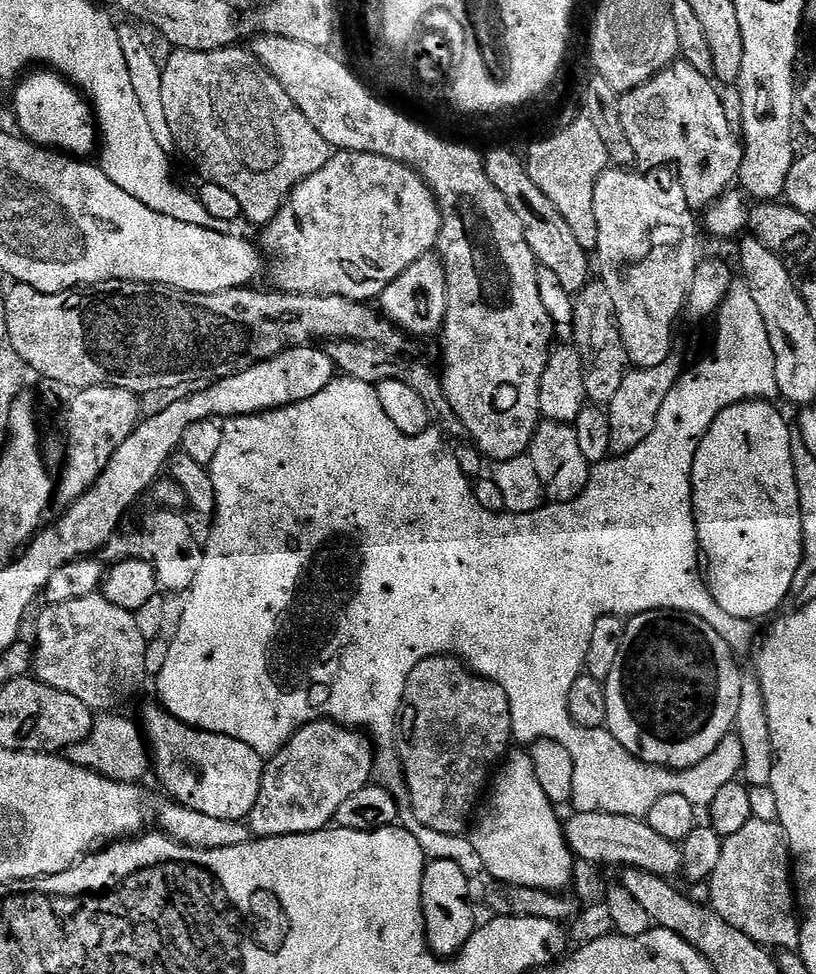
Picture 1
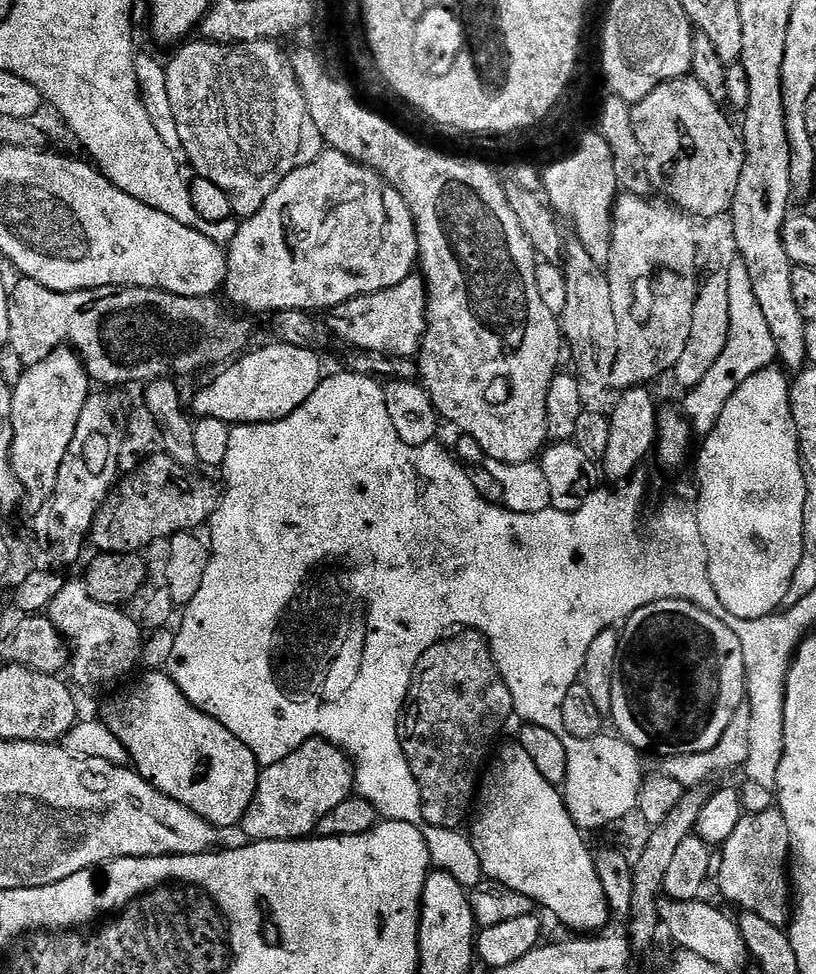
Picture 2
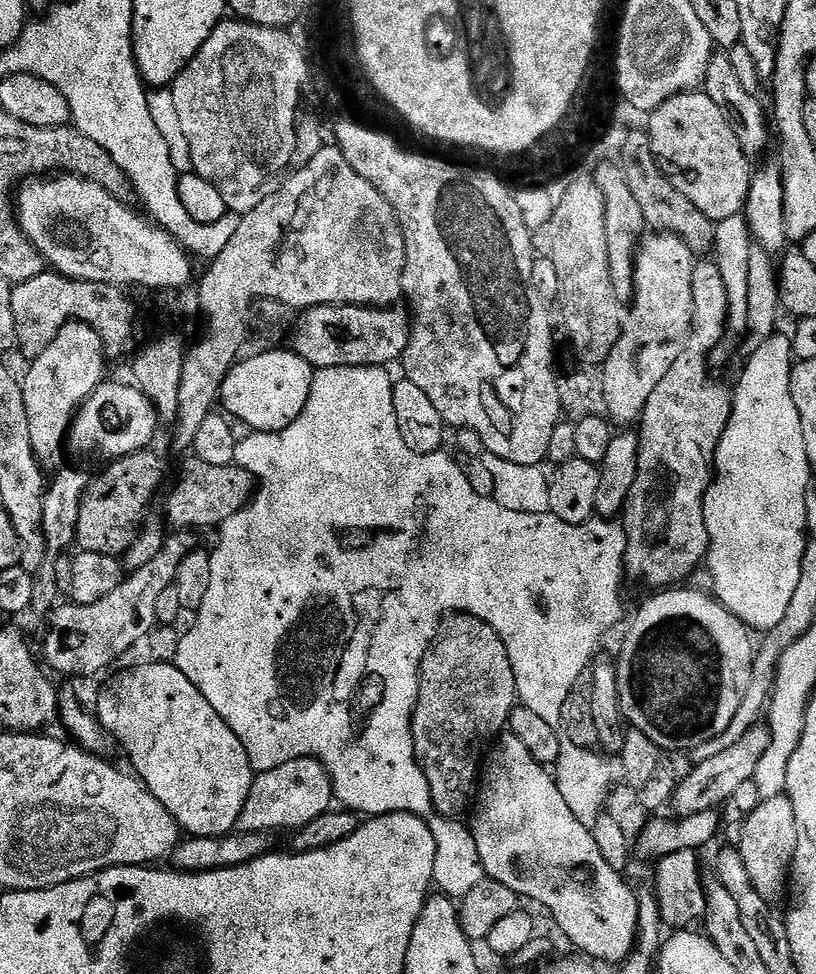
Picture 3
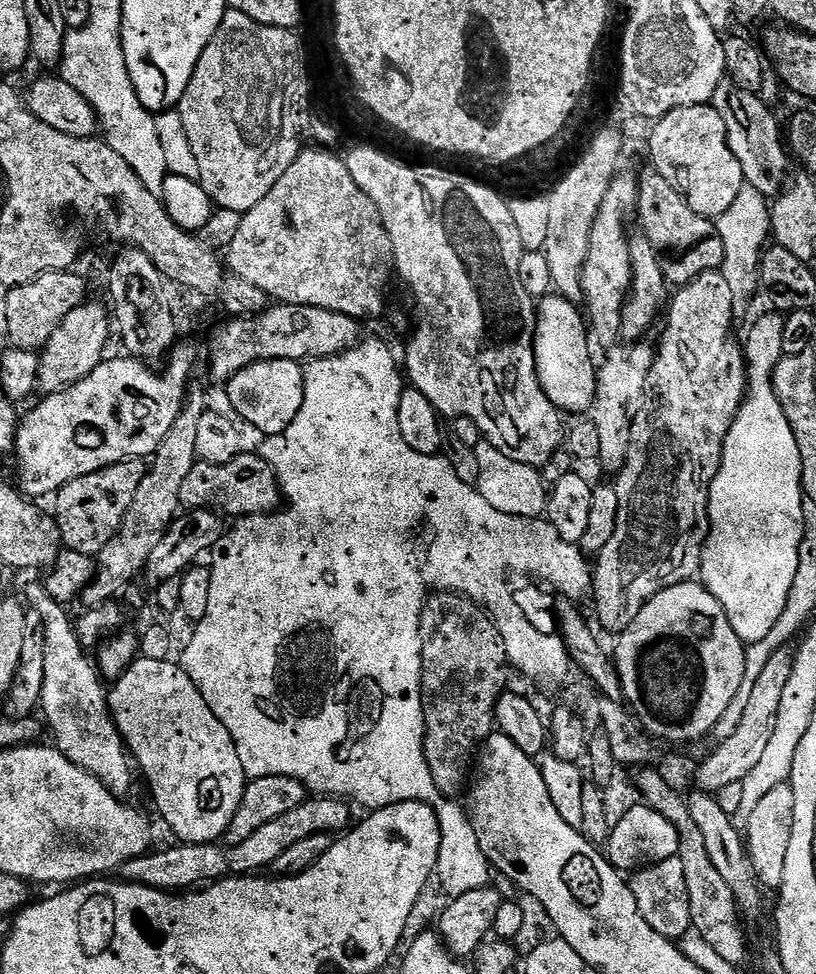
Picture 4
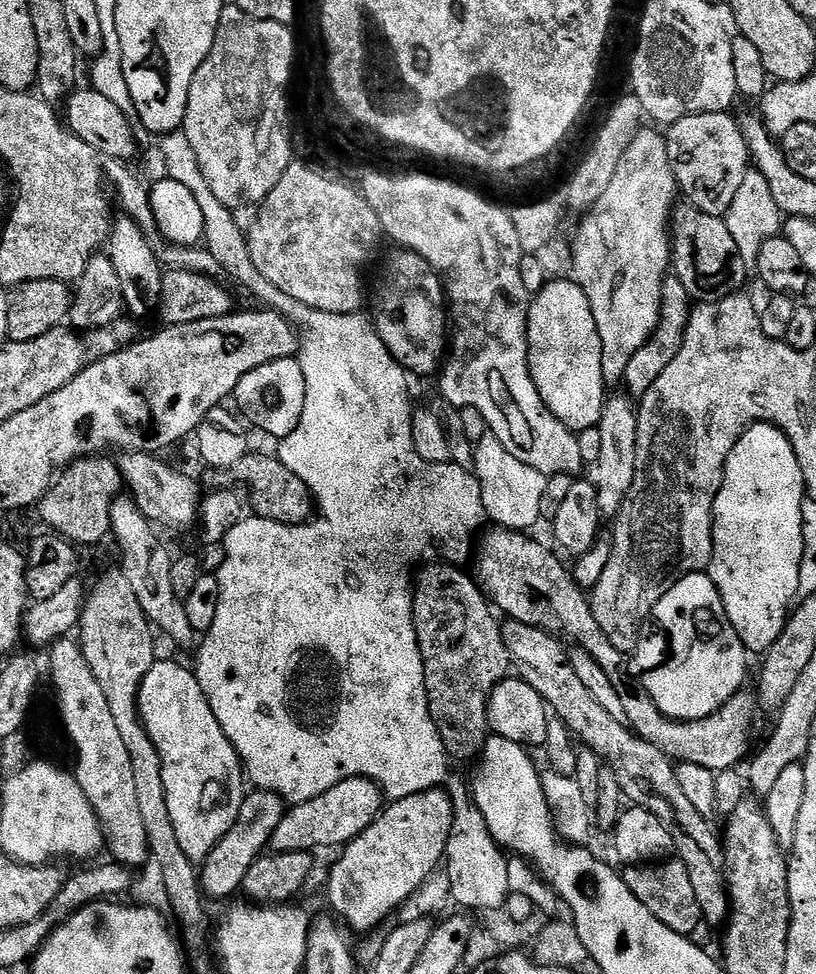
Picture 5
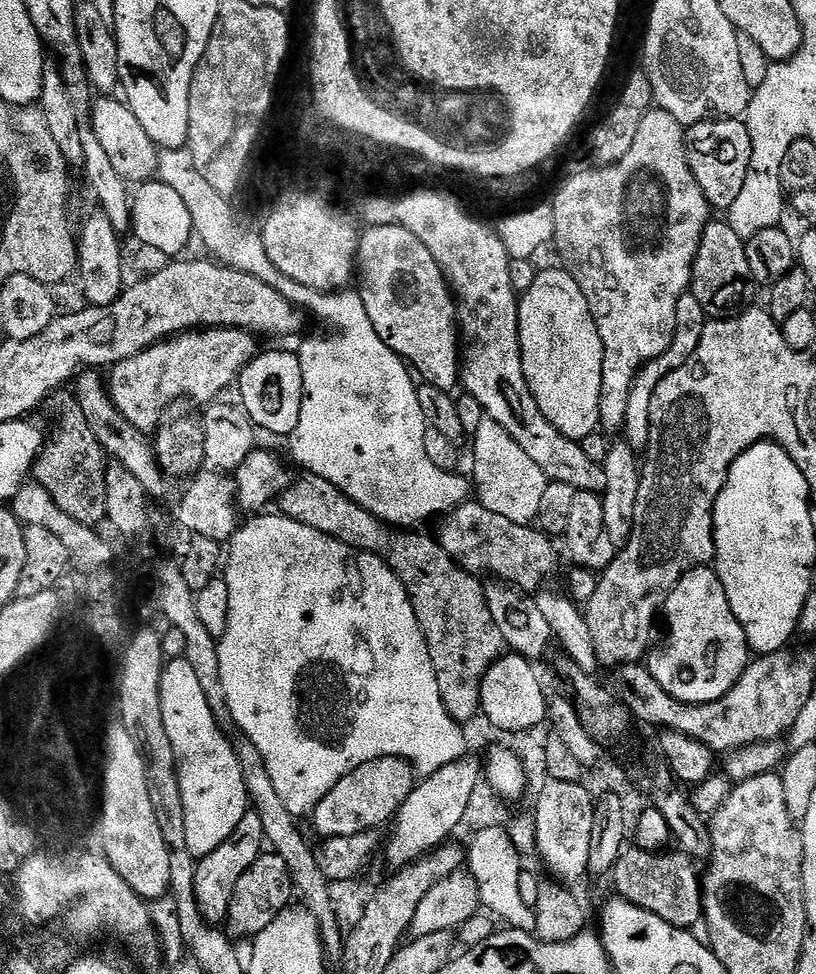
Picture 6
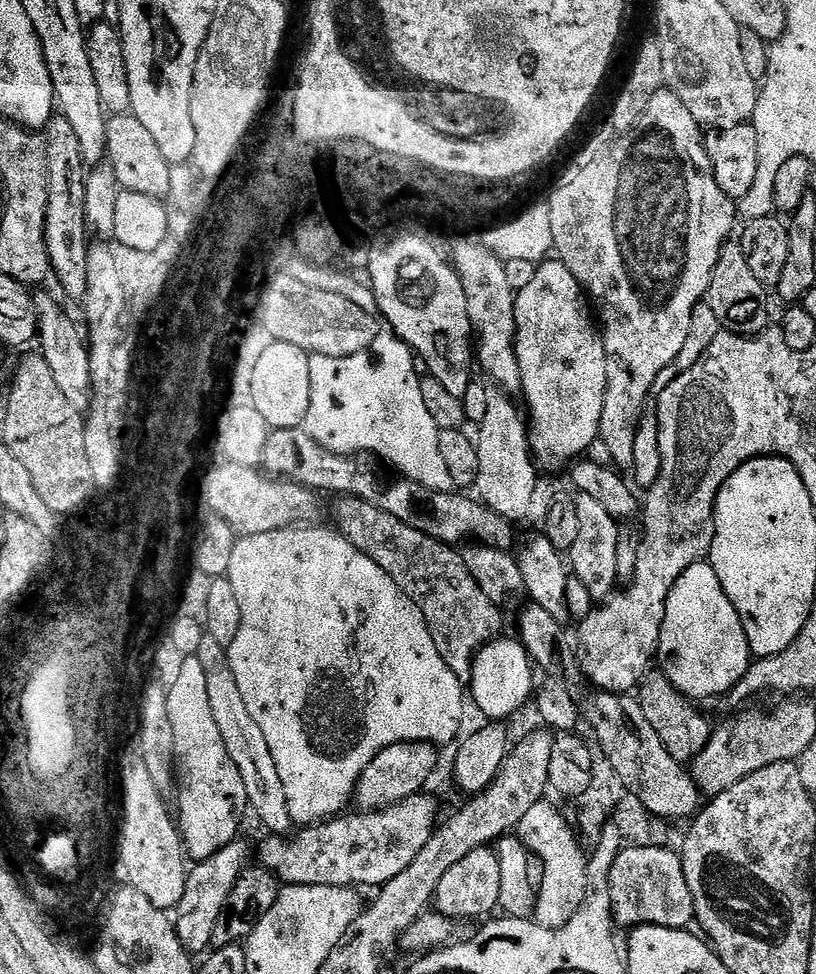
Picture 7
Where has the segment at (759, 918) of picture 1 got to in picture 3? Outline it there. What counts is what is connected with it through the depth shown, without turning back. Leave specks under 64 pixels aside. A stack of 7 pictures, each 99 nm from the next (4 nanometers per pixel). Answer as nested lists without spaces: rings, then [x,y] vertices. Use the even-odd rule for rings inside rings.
[[[787,794],[774,798],[766,798],[760,801],[749,816],[743,817],[740,828],[740,841],[738,847],[742,856],[742,862],[746,864],[746,874],[750,876],[750,882],[754,890],[762,896],[765,902],[773,906],[779,905],[779,900],[789,895],[790,892],[790,873],[792,870],[792,859],[798,846],[798,826],[794,818],[794,806],[790,802]]]

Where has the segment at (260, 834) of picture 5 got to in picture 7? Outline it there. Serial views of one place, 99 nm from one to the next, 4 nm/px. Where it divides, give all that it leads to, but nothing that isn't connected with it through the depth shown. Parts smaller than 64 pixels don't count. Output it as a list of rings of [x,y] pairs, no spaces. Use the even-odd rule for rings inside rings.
[[[237,838],[222,846],[218,854],[191,865],[186,882],[186,894],[182,894],[182,902],[174,910],[176,933],[189,954],[204,954],[212,948],[214,926],[218,926],[218,918],[226,906],[226,898],[230,898],[234,882],[238,882],[238,878],[249,864],[248,844],[244,838]]]

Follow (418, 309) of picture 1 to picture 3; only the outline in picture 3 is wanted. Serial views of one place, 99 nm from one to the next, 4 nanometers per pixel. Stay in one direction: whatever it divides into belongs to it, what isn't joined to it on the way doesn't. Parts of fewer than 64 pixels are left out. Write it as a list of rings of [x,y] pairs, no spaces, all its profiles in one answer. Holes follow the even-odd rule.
[[[319,304],[316,308],[305,308],[299,313],[294,326],[295,327],[293,327],[290,332],[290,335],[292,334],[292,344],[290,344],[291,351],[297,352],[302,358],[306,358],[306,362],[310,362],[313,369],[316,370],[322,368],[383,368],[385,366],[392,366],[395,360],[396,363],[403,361],[404,351],[410,342],[410,330],[412,329],[409,313],[405,311],[403,307],[363,308],[357,304]]]

